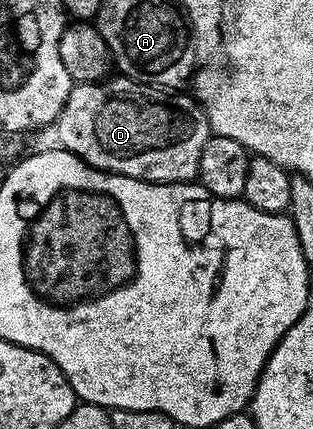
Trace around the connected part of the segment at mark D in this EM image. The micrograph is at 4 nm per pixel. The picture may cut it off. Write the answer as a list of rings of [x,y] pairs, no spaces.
[[[106,77],[96,83],[78,83],[74,86],[73,91],[67,97],[67,101],[63,105],[63,109],[59,113],[55,124],[57,130],[57,139],[64,150],[71,152],[73,155],[79,156],[85,163],[99,168],[100,171],[112,171],[115,175],[126,175],[132,179],[142,179],[148,183],[191,183],[197,179],[199,173],[199,157],[203,145],[207,145],[210,137],[209,122],[205,116],[205,111],[201,108],[201,104],[196,98],[189,99],[185,93],[166,93],[162,88],[150,87],[147,83],[137,83],[134,79],[124,77]]]

